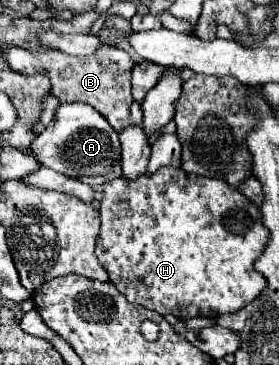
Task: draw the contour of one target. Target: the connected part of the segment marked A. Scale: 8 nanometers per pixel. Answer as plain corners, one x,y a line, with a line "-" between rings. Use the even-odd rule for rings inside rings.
63,103
45,131
33,139
31,151
45,167
75,177
91,187
101,187
121,177
119,133
91,105

